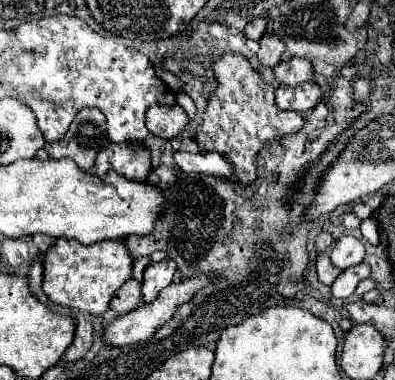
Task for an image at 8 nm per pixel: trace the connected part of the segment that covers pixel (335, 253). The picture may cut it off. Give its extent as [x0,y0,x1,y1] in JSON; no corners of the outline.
[331,235,365,269]

